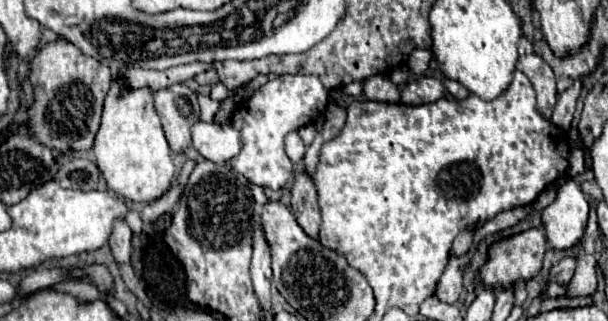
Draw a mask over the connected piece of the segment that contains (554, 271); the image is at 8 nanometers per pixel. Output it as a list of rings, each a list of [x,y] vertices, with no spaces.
[[[564,257],[560,263],[556,263],[550,269],[550,283],[570,283],[574,269],[576,269],[576,259],[574,257]]]

